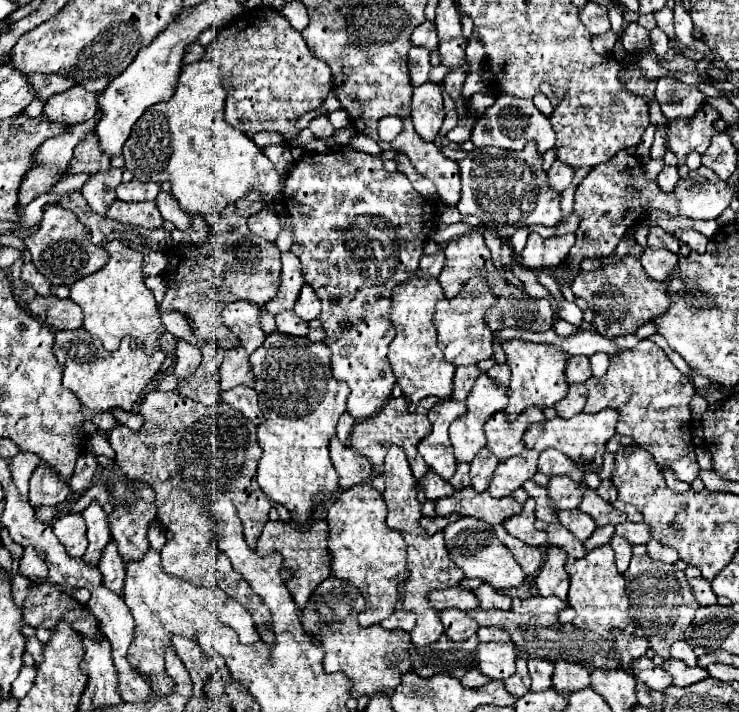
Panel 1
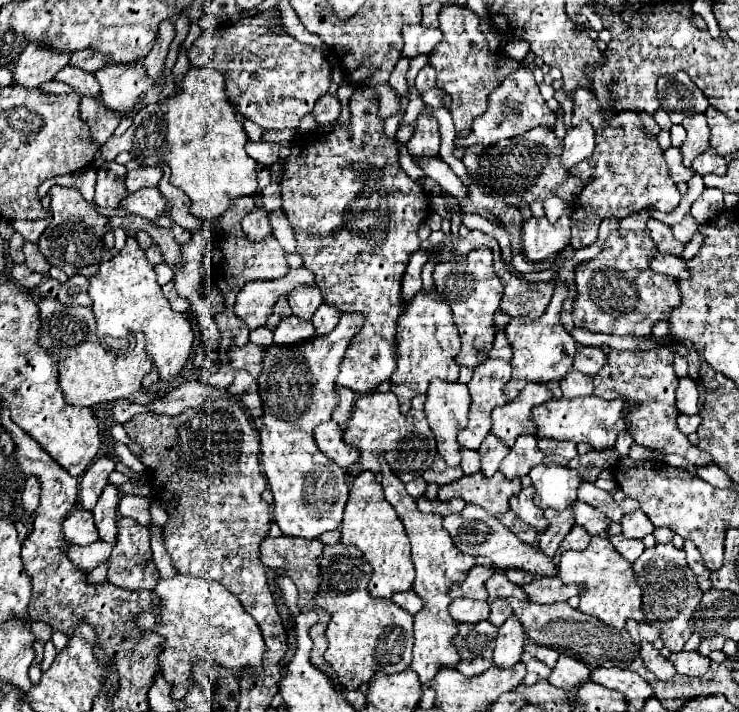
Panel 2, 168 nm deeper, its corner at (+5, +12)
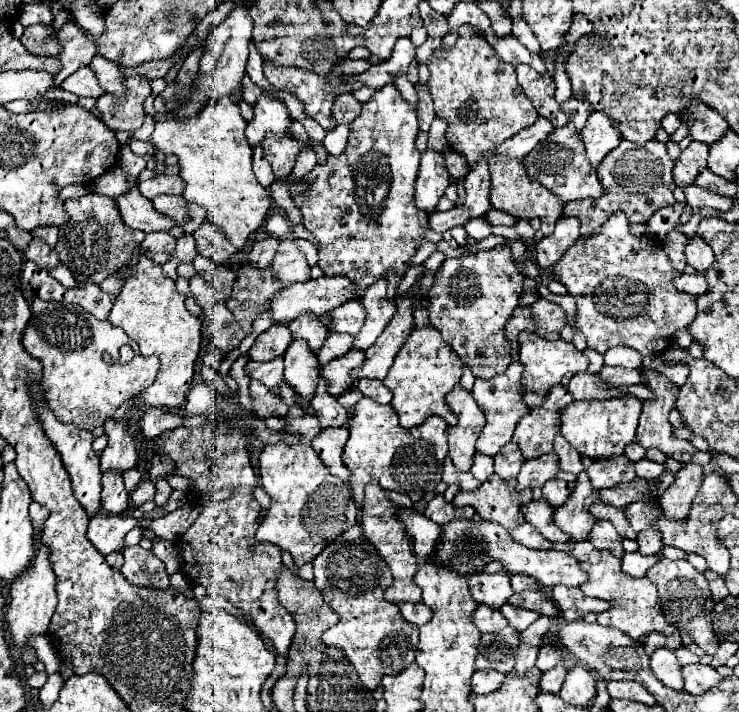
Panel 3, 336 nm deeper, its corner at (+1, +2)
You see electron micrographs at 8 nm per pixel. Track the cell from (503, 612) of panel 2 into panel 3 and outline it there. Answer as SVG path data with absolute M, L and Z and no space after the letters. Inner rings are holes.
M503 604L499 608L499 612L507 618L509 626L513 626L517 632L521 632L525 626L529 626L531 622L535 622L539 618L539 614L529 612L529 610L523 610L523 608L515 608L511 604Z

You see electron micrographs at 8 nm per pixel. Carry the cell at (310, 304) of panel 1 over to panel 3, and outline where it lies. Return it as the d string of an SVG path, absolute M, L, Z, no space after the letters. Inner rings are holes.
M301 314L299 318L295 318L291 324L289 324L291 332L293 332L293 338L303 338L309 342L311 350L319 350L323 340L327 338L327 328L323 326L321 318L317 314Z

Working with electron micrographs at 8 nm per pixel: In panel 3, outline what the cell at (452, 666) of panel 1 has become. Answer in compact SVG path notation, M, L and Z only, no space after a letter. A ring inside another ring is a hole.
M507 626L499 634L483 634L479 642L479 656L475 660L477 668L499 670L503 674L513 670L513 656L519 644L519 632Z

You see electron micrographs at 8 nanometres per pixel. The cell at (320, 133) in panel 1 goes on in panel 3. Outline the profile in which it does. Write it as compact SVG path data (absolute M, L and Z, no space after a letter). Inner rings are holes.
M339 94L335 98L331 112L333 112L335 124L351 124L353 118L359 114L359 110L361 110L361 104L351 94Z

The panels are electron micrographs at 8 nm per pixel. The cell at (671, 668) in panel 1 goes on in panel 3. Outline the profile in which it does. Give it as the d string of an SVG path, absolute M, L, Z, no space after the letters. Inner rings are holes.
M687 664L681 668L681 674L685 680L685 690L689 694L703 694L723 680L723 676L719 676L715 668L705 664Z

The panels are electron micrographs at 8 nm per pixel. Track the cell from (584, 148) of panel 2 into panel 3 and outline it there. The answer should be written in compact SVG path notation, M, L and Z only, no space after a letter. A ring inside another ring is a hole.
M593 112L589 116L585 128L581 130L581 136L583 136L587 160L591 162L591 166L599 166L605 154L617 148L621 142L621 134L613 128L611 120L601 112Z

